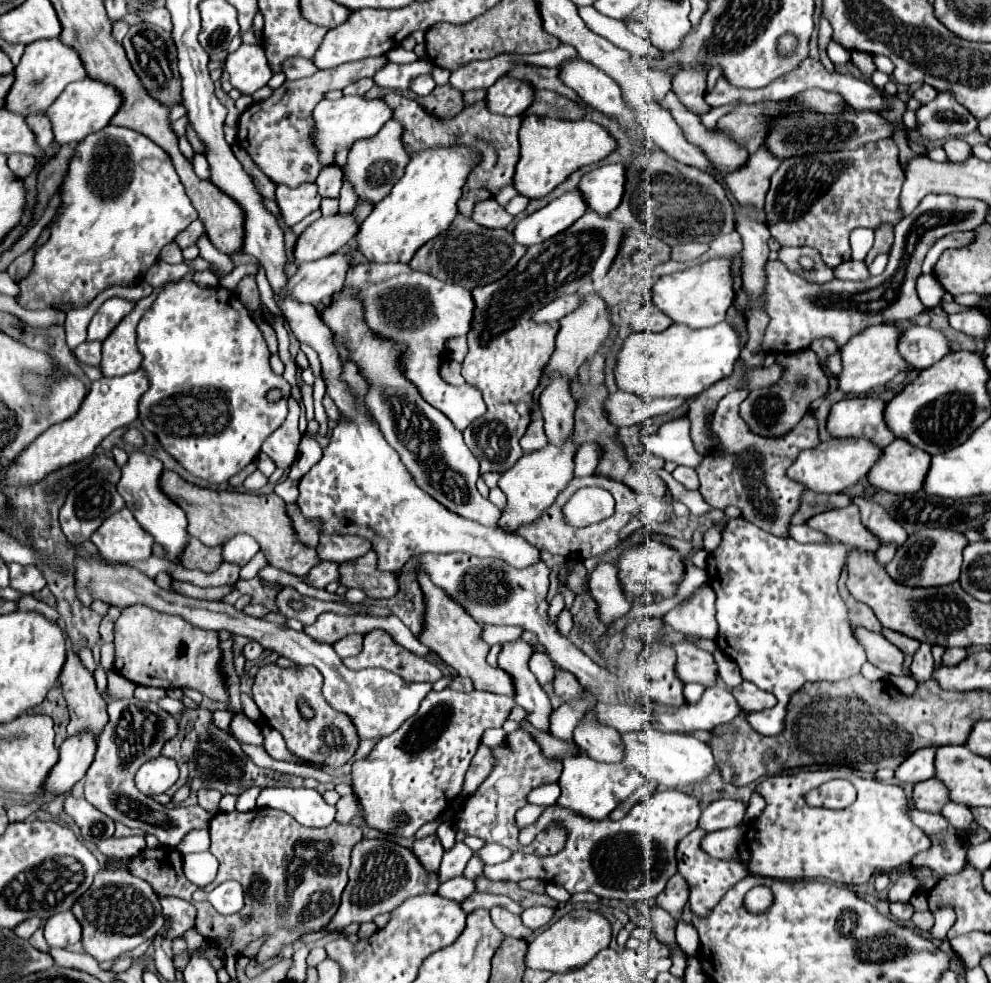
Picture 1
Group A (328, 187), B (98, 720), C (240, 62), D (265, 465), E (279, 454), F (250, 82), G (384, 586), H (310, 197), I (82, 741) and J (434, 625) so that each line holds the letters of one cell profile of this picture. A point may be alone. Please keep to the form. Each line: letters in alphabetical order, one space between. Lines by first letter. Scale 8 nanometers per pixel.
A
B
C F
D
E
G
H
I
J

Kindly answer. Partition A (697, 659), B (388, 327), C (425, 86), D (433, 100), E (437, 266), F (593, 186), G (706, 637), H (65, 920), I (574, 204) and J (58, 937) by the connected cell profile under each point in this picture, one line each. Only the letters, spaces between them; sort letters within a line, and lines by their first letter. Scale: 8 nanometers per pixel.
A
B
C
D
E
F
G
H J
I

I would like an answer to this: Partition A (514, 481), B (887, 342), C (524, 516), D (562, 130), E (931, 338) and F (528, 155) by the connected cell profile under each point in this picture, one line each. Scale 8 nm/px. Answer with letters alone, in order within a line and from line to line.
A C
B
D F
E

